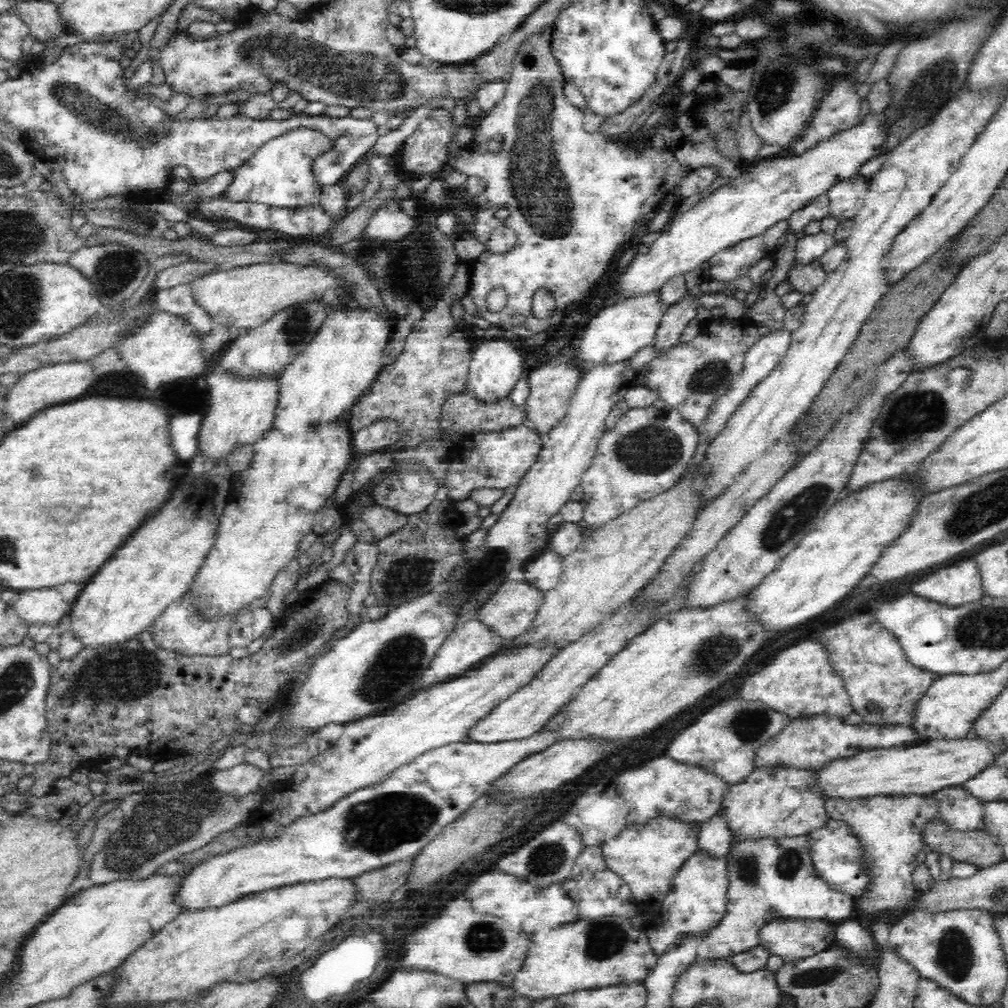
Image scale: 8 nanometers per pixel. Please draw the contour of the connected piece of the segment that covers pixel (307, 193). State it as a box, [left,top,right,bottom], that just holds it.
[226,129,334,211]

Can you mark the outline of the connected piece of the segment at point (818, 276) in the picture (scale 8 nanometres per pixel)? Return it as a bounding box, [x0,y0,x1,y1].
[786,256,826,293]

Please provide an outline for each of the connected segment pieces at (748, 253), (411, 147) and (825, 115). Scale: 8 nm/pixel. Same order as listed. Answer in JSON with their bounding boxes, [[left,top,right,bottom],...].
[[700,219,788,283],[398,108,452,176],[790,80,861,156]]

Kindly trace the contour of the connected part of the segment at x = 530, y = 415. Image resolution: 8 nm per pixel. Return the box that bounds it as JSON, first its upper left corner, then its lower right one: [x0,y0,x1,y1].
[521,364,581,437]

